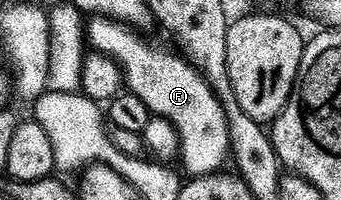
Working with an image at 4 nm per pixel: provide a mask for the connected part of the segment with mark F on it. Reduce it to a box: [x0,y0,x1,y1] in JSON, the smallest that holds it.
[87,16,231,177]

